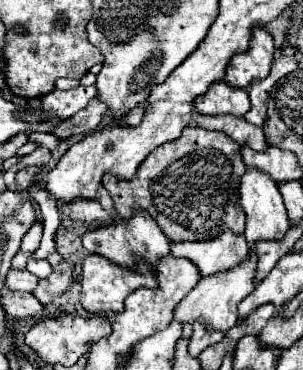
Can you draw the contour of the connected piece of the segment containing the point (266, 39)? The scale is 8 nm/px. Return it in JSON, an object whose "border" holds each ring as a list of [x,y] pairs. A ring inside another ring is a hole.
{"border":[[[256,27],[250,39],[246,53],[236,55],[226,71],[226,83],[232,87],[246,89],[254,79],[262,79],[270,73],[274,53],[274,41],[270,33],[262,27]]]}

